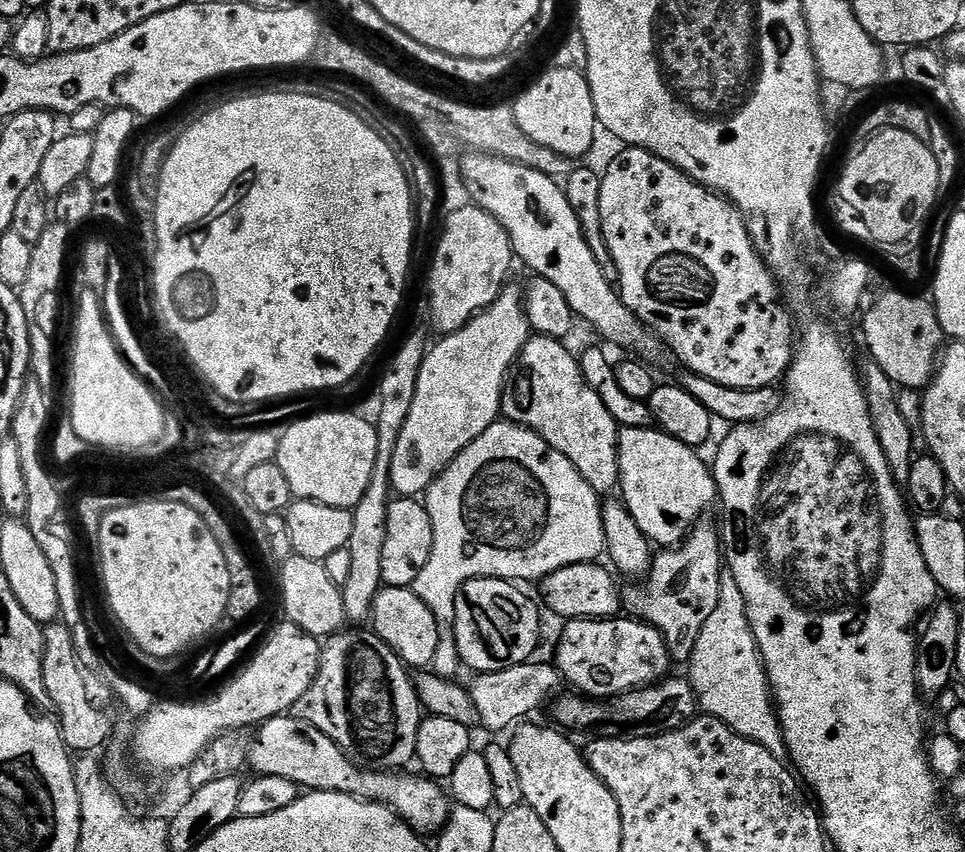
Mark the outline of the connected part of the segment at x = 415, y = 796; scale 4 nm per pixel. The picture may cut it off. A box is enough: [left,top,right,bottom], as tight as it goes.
[247,714,450,834]

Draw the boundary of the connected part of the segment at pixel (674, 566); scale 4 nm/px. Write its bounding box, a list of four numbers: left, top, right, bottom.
[626,522,722,661]

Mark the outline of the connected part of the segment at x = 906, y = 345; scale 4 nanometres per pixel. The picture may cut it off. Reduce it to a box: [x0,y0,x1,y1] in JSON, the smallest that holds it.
[863,292,946,389]

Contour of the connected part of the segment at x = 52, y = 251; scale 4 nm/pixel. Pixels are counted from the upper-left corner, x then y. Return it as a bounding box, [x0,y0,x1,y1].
[18,223,70,386]

